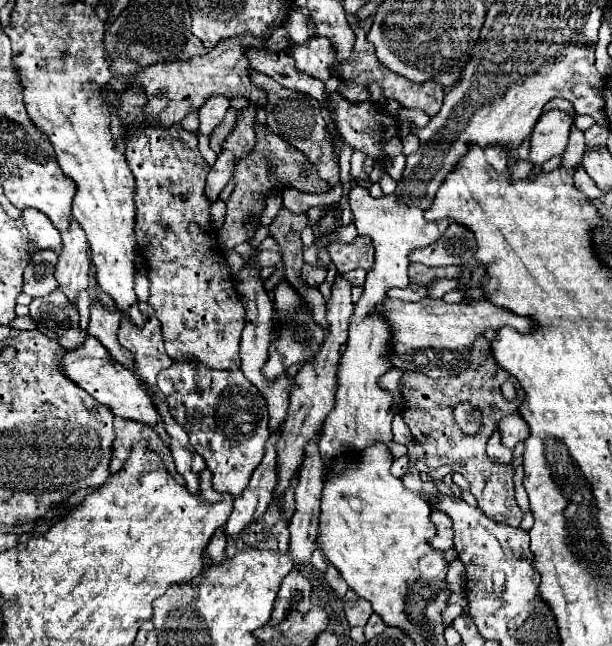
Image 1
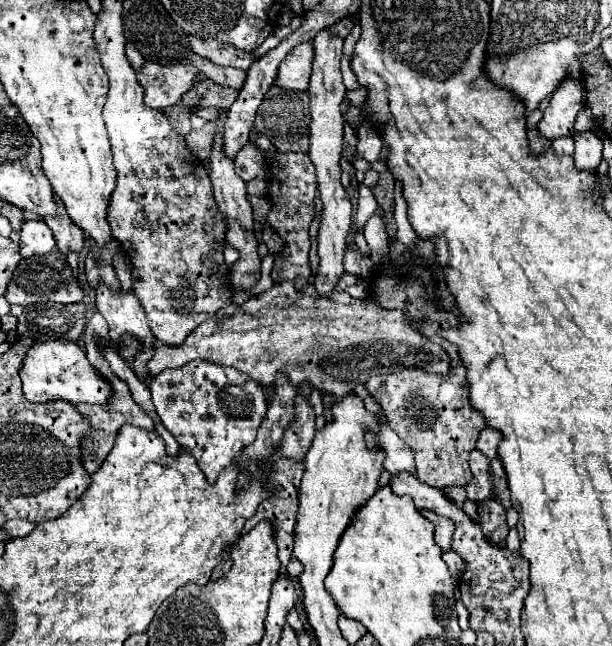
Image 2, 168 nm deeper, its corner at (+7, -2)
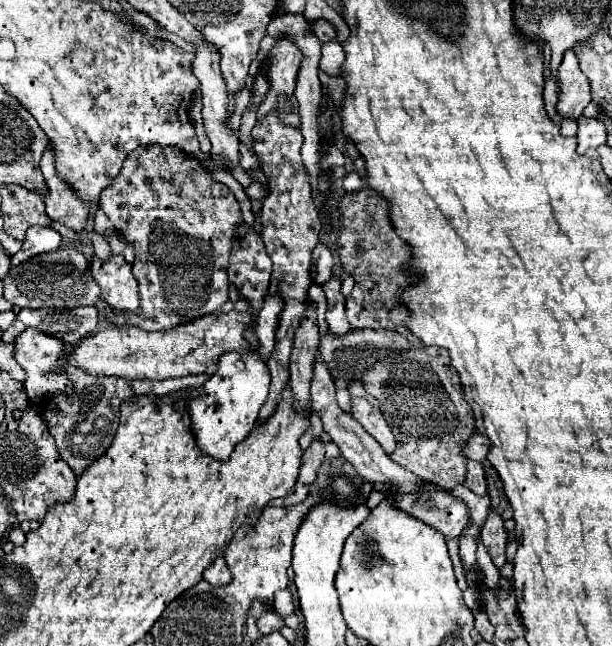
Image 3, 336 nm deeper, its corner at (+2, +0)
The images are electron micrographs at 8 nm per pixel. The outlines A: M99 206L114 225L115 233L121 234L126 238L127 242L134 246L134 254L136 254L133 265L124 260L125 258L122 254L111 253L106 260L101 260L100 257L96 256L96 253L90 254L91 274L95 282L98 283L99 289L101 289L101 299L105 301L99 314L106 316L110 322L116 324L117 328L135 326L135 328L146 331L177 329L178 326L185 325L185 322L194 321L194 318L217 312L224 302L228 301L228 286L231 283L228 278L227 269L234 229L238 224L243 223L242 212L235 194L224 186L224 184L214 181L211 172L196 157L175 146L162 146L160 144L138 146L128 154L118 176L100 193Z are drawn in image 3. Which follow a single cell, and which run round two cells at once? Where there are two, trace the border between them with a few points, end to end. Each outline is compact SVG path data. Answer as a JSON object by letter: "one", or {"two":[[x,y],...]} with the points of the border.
{"A":{"two":[[133,265],[139,300],[137,307],[131,312],[118,311],[105,303]]}}

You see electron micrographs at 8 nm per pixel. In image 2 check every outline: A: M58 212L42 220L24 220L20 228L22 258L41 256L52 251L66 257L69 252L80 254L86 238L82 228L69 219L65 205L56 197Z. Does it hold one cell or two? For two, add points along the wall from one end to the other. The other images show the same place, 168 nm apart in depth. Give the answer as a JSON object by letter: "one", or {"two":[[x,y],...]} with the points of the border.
{"A":{"two":[[44,219],[52,233],[56,249]]}}

